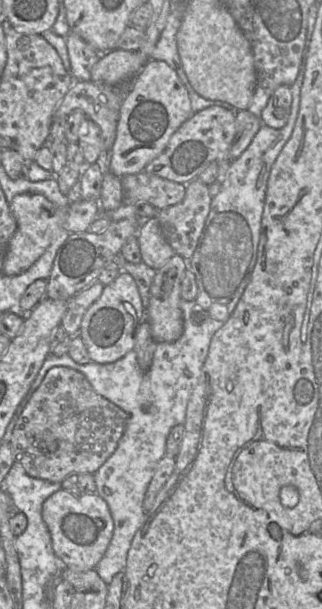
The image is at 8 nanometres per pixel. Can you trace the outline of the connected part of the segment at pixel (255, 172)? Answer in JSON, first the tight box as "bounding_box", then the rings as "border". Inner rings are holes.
{"bounding_box":[30,64,304,585],"border":[[[304,64],[291,88],[293,99],[291,112],[286,125],[280,129],[274,129],[262,124],[247,149],[239,157],[232,160],[222,181],[220,191],[212,198],[210,212],[202,236],[192,257],[186,259],[186,269],[187,271],[192,271],[195,276],[198,294],[194,300],[186,301],[182,299],[180,303],[184,319],[182,336],[175,342],[156,343],[151,367],[146,372],[141,370],[135,351],[130,351],[118,361],[108,364],[94,362],[78,364],[67,354],[62,357],[50,354],[45,359],[38,375],[31,385],[30,394],[40,386],[46,373],[51,368],[57,366],[67,367],[83,374],[97,394],[114,403],[128,414],[128,422],[116,450],[93,473],[97,487],[96,494],[107,503],[114,522],[113,535],[109,546],[102,559],[94,568],[107,585],[111,583],[116,574],[125,569],[132,539],[144,523],[144,495],[159,461],[166,455],[166,440],[170,430],[176,425],[183,425],[185,422],[187,405],[207,358],[212,337],[230,318],[245,288],[250,282],[257,258],[268,178],[274,162],[292,135],[299,112],[303,76]]]}

